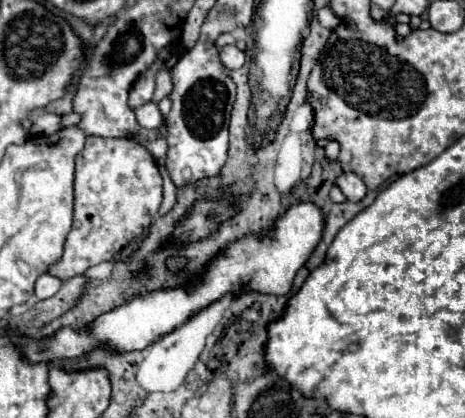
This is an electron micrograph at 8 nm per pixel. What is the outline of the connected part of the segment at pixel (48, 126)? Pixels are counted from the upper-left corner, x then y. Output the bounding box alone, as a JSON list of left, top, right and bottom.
[31,109,61,135]

